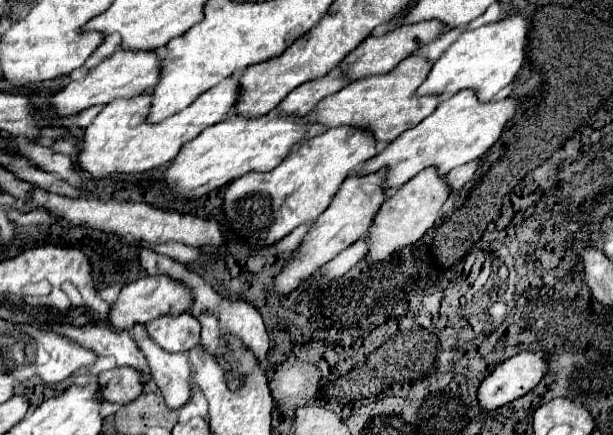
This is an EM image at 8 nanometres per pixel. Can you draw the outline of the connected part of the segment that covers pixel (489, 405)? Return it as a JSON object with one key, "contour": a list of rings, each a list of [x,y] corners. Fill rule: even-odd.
{"contour":[[[519,353],[489,373],[479,389],[477,401],[481,413],[491,413],[529,393],[547,373],[545,353]]]}

